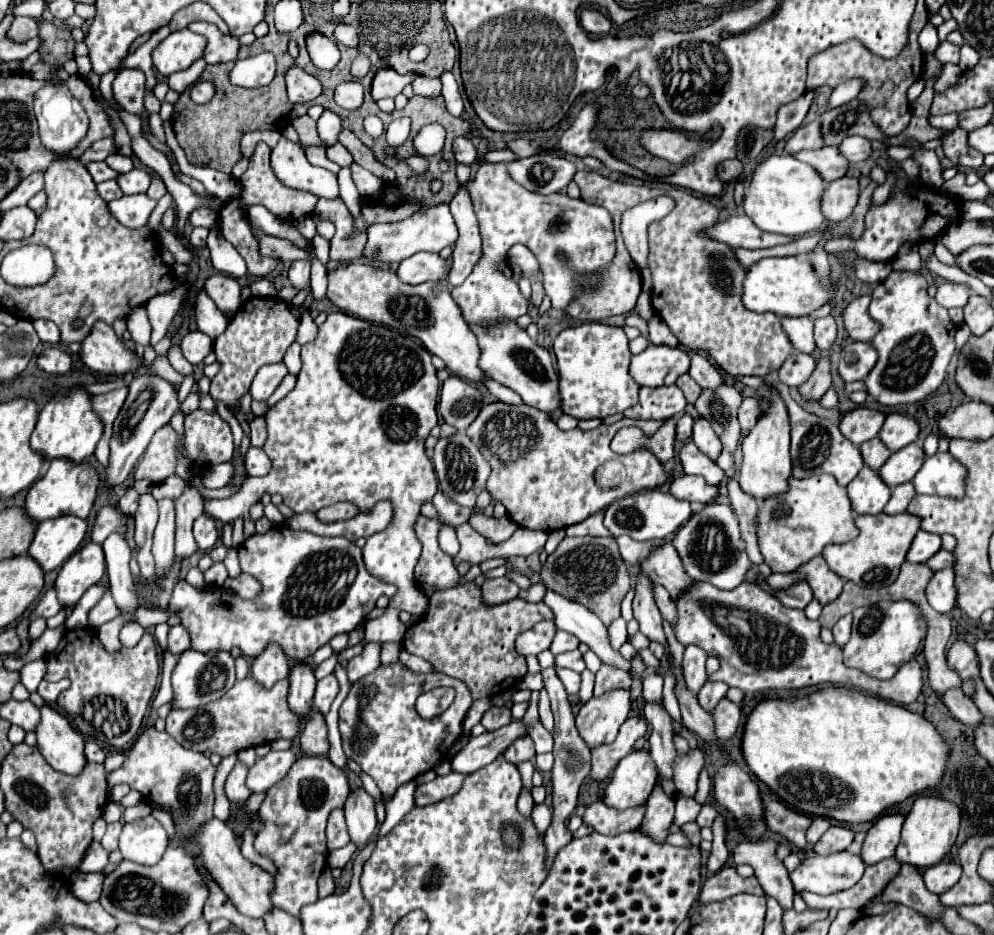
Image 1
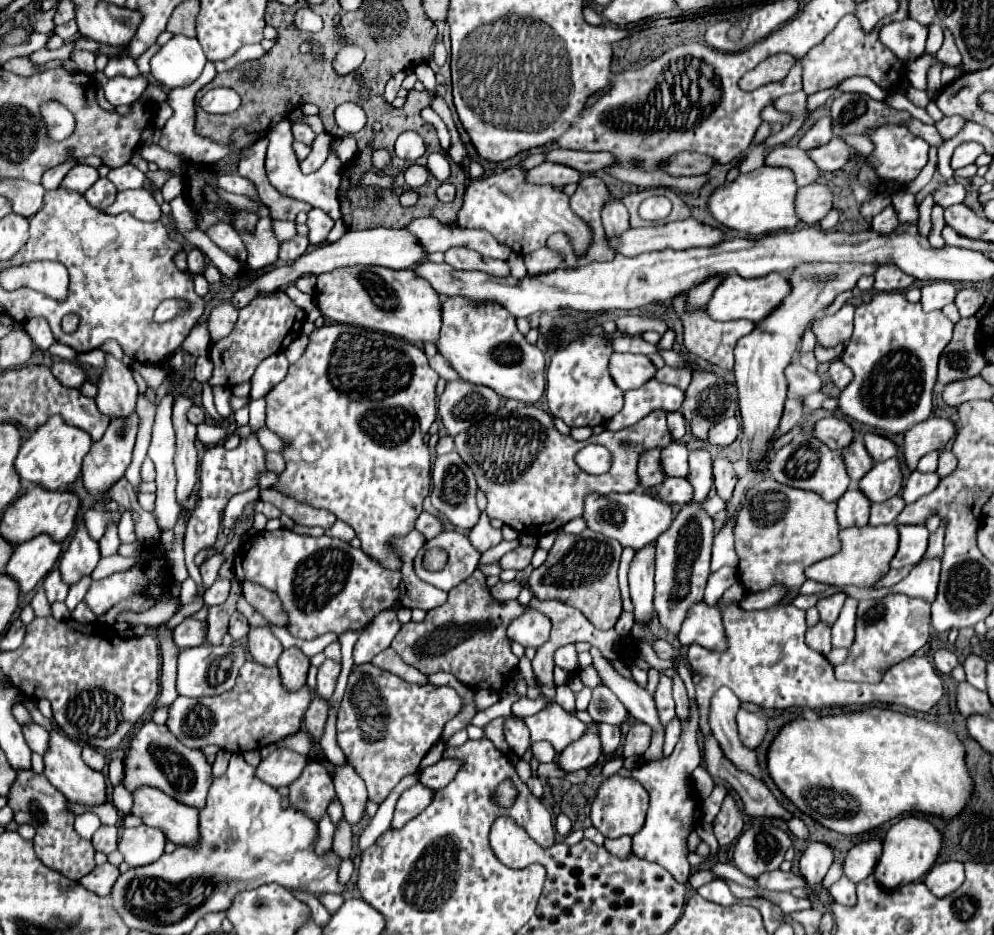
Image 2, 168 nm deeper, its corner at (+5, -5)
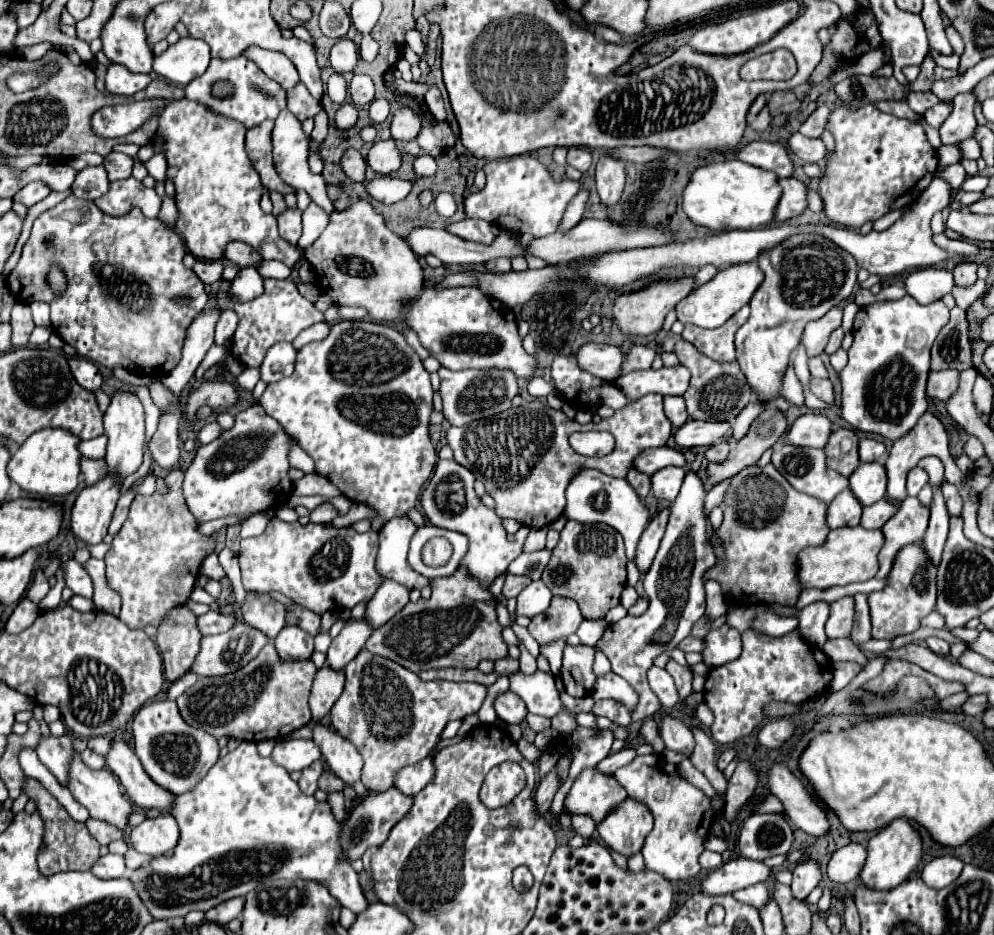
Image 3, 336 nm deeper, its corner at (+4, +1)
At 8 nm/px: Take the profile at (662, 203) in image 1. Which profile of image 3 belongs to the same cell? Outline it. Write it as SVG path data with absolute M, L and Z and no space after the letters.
M602 154L596 164L596 190L604 206L614 206L624 188L624 160Z

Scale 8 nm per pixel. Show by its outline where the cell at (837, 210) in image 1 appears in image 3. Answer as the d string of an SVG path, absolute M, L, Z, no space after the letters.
M780 178L782 196L774 212L776 222L800 216L806 210L806 184L796 178Z

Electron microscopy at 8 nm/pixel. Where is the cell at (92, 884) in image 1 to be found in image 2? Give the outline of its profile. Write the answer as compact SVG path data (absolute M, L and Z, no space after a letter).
M105 862L103 866L95 866L87 876L83 876L79 880L79 884L97 896L107 896L113 888L117 876L119 876L119 868Z

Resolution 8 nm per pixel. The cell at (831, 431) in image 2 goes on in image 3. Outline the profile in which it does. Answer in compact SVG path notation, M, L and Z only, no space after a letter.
M808 412L796 418L796 422L786 432L786 444L792 446L808 446L808 448L824 448L828 442L828 434L832 432L832 422L818 412Z

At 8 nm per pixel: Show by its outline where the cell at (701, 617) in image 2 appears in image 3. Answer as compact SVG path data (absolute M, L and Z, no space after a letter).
M730 626L710 630L706 634L706 650L702 654L704 654L704 664L710 668L736 660L742 654L740 634L736 634L736 630L732 630Z

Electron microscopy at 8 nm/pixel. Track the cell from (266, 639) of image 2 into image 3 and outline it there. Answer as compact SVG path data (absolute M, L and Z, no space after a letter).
M246 592L240 614L246 624L262 630L264 634L268 634L270 640L274 640L276 634L286 626L284 604L272 600L268 594Z

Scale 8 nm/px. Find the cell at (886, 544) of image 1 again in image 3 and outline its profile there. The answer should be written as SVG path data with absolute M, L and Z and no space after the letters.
M862 526L856 528L836 528L828 534L822 546L804 548L796 558L798 564L798 582L802 588L818 588L826 590L832 586L846 586L852 582L866 582L876 576L878 570L878 552L882 546L882 532L880 530L864 530Z

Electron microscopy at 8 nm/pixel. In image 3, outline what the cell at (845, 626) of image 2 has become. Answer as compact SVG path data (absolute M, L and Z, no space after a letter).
M856 594L856 626L852 630L852 642L868 642L872 638L872 622L870 622L870 608L868 608L868 596Z

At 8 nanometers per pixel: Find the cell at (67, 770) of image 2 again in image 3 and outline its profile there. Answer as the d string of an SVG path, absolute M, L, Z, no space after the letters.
M76 754L76 758L72 760L74 766L72 766L72 780L68 784L70 792L74 794L74 798L88 808L90 816L92 818L98 818L98 820L104 820L112 826L116 826L118 830L124 830L128 826L128 820L134 812L134 804L122 794L120 790L120 784L116 780L116 776L110 772L110 770L88 770L84 766L84 762L80 762L80 756Z

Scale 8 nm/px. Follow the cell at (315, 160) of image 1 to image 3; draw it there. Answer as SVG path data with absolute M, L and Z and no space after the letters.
M298 82L296 88L288 90L288 110L298 120L306 120L306 118L316 116L322 110L322 104L310 96L310 92L306 90L306 86L302 82Z

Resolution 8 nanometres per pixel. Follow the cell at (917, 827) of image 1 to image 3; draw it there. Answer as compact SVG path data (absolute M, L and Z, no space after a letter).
M894 820L890 826L886 826L876 836L870 838L866 850L868 858L860 872L862 884L866 884L872 890L892 890L900 886L916 870L922 858L922 840L920 834L906 820Z

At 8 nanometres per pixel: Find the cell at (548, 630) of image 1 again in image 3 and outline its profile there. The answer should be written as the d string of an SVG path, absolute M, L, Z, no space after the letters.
M540 580L530 582L520 594L518 594L518 606L516 606L516 614L518 616L536 616L540 612L544 612L548 608L552 600L552 592L548 590L548 586Z

